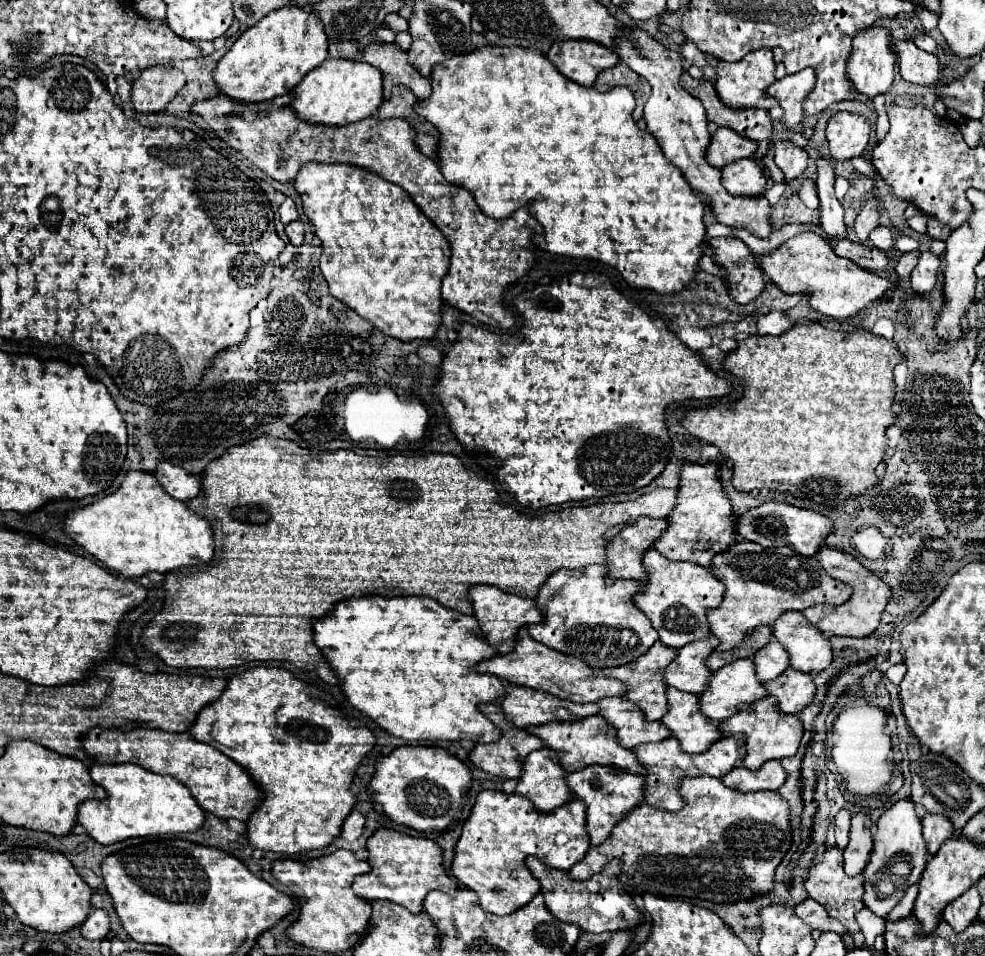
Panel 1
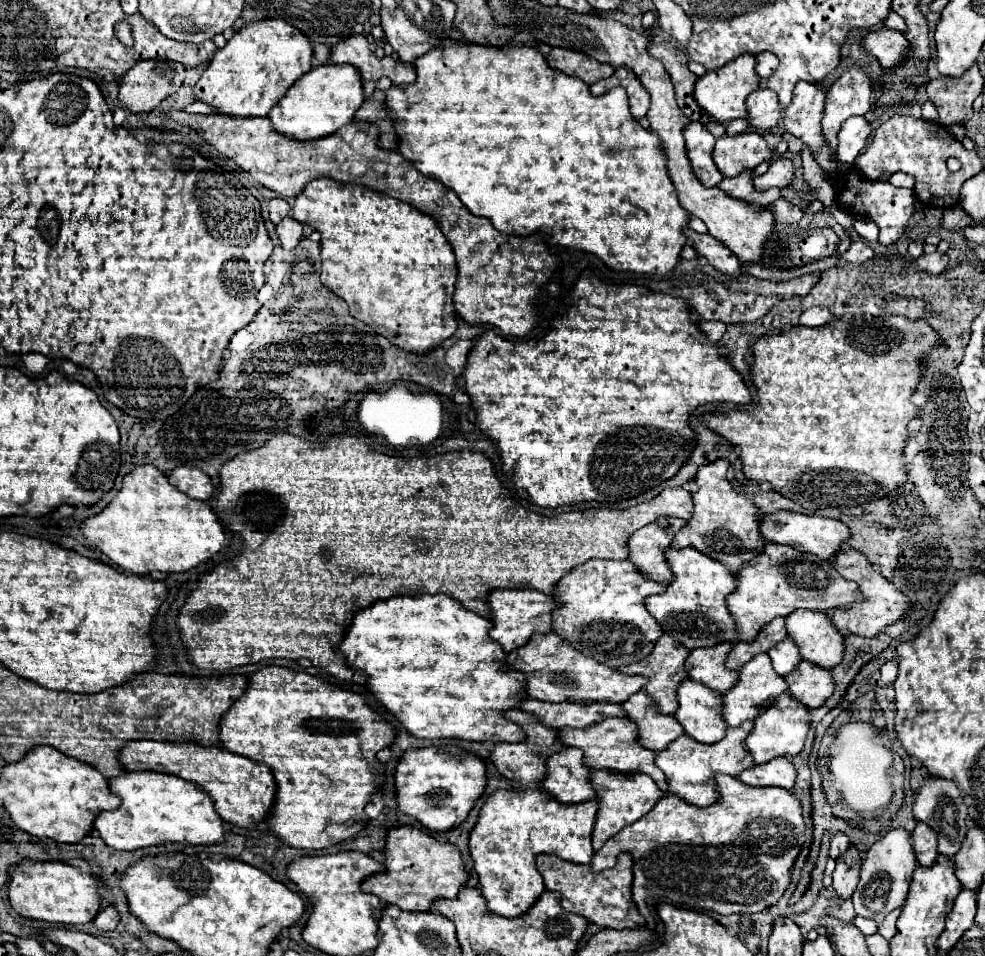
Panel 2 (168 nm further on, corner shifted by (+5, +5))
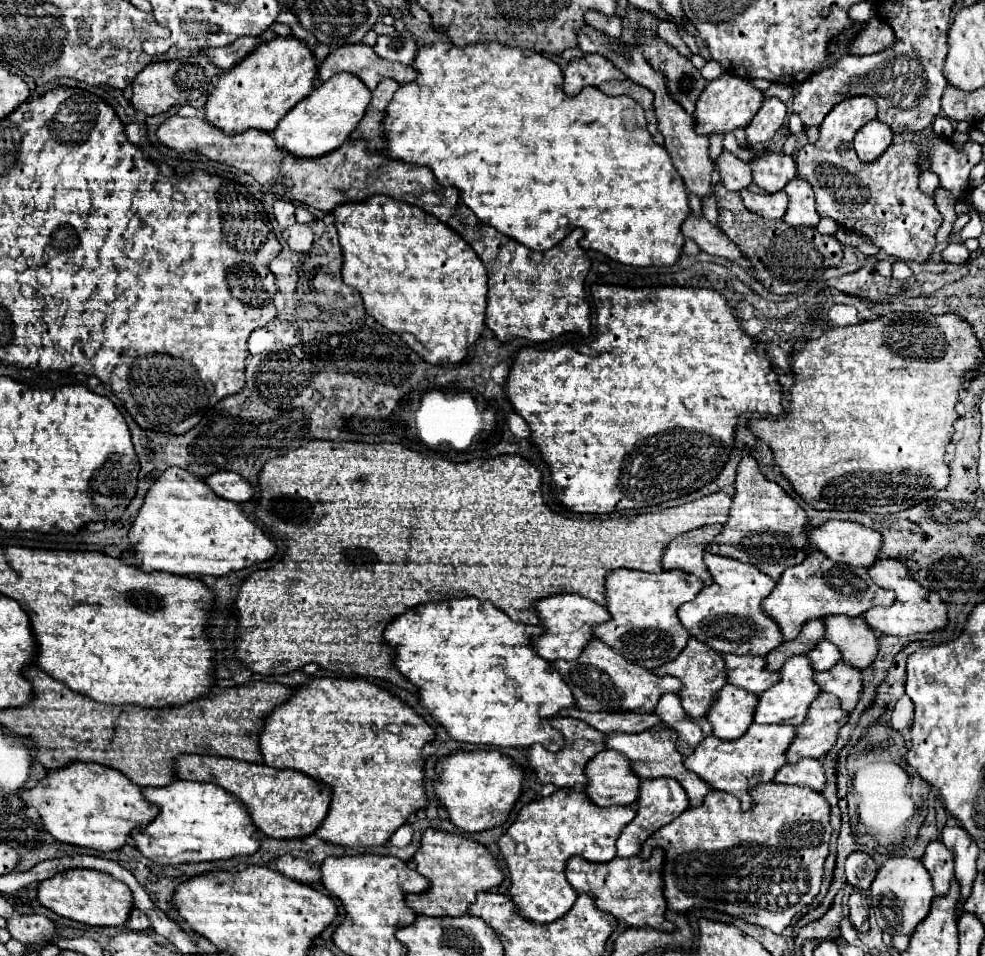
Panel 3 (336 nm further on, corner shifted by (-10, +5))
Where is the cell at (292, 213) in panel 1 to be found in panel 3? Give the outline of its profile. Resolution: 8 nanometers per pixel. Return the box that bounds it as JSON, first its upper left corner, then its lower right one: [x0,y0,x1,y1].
[273,199,295,229]

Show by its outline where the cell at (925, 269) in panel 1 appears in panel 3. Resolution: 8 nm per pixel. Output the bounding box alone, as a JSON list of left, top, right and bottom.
[941,243,969,265]

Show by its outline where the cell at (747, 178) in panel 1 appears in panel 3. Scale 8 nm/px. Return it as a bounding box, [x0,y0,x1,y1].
[741,189,787,219]

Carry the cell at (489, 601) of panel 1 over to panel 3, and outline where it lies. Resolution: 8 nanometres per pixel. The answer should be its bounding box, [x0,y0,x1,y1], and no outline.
[533,593,609,661]

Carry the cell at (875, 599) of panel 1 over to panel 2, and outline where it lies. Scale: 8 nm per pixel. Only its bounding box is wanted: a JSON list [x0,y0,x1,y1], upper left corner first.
[830,551,912,637]

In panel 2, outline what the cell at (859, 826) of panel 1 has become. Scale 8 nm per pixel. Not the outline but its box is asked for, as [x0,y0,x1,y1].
[832,847,860,899]

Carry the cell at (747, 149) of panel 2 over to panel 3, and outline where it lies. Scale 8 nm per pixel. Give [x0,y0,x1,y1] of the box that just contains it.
[749,149,797,193]

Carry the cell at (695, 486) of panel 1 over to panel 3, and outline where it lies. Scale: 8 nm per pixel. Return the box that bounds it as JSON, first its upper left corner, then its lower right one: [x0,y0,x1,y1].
[707,457,811,581]

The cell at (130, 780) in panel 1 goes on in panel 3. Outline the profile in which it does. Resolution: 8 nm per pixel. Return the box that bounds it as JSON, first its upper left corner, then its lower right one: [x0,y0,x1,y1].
[131,779,259,865]

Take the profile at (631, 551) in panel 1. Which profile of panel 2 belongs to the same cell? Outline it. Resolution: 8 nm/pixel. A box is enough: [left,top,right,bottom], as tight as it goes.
[630,517,684,585]

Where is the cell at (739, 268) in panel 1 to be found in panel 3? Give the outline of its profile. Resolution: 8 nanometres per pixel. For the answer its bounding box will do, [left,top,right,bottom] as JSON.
[681,215,743,261]

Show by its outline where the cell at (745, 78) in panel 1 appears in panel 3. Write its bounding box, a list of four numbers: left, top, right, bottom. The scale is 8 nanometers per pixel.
[695,73,763,135]

